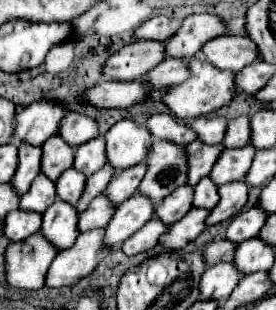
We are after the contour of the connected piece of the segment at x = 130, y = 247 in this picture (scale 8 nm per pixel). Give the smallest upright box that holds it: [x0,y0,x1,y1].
[122,219,168,257]

